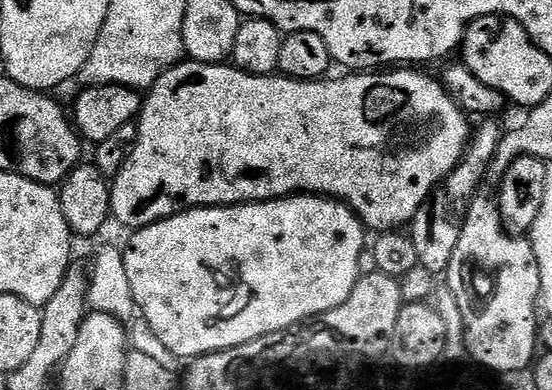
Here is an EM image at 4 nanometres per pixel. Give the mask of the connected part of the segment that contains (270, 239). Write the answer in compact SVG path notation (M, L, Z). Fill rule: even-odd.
M286 195L283 199L265 199L262 203L236 203L221 207L191 207L178 214L156 221L147 227L137 228L134 235L124 243L122 256L124 269L128 269L128 285L132 285L132 297L135 308L146 318L150 331L162 342L166 351L179 355L185 361L199 359L201 355L211 355L217 351L227 351L233 347L244 345L248 341L256 341L265 335L277 336L278 331L286 331L305 319L317 320L326 311L336 309L336 305L344 305L348 301L348 293L357 285L360 278L357 265L362 250L368 247L367 228L363 227L358 216L344 203L337 199L327 199L325 195Z

